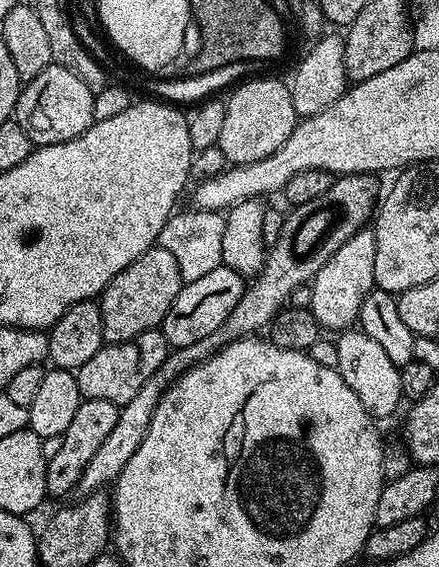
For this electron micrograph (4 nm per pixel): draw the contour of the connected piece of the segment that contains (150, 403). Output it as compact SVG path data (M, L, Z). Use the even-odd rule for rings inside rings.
M349 173L336 176L332 180L329 191L325 191L325 195L317 195L317 199L309 199L309 203L294 206L290 210L292 213L286 214L281 243L270 250L267 260L263 262L263 270L244 288L241 299L237 303L237 307L233 307L229 319L225 319L225 323L221 323L221 327L217 331L213 331L213 335L205 335L205 339L184 349L168 352L165 363L161 363L159 370L153 375L149 375L149 379L145 379L141 391L137 391L137 395L133 395L133 399L129 399L129 403L119 406L117 423L113 426L113 431L109 431L109 436L101 442L101 448L94 453L93 459L89 459L89 463L85 466L85 471L77 483L75 493L79 497L87 497L91 493L114 486L121 471L125 471L125 463L129 463L129 459L133 459L137 447L141 447L141 439L145 439L145 435L149 431L153 411L157 411L157 403L172 381L180 377L186 369L191 369L207 357L213 356L227 342L237 341L241 337L249 337L266 330L274 321L275 314L288 304L293 291L297 287L311 282L317 275L317 271L321 271L321 267L325 267L325 263L329 263L333 251L337 251L337 247L341 247L341 243L345 243L345 239L349 239L357 230L368 224L369 218L376 208L377 198L380 196L379 189L375 186L375 180L376 178L370 173ZM306 241L315 242L312 243L311 250L298 261L291 252L298 245L305 244Z

